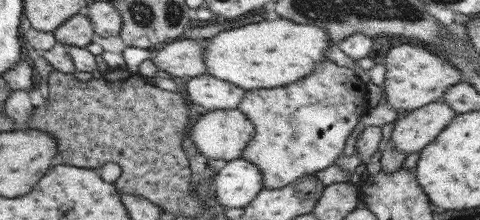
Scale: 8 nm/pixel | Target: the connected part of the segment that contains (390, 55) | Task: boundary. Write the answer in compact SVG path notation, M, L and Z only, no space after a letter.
M398 45L389 48L380 60L385 67L383 86L386 107L397 111L412 110L439 100L443 92L452 85L459 83L463 74L456 69L443 55L430 51L425 45Z

